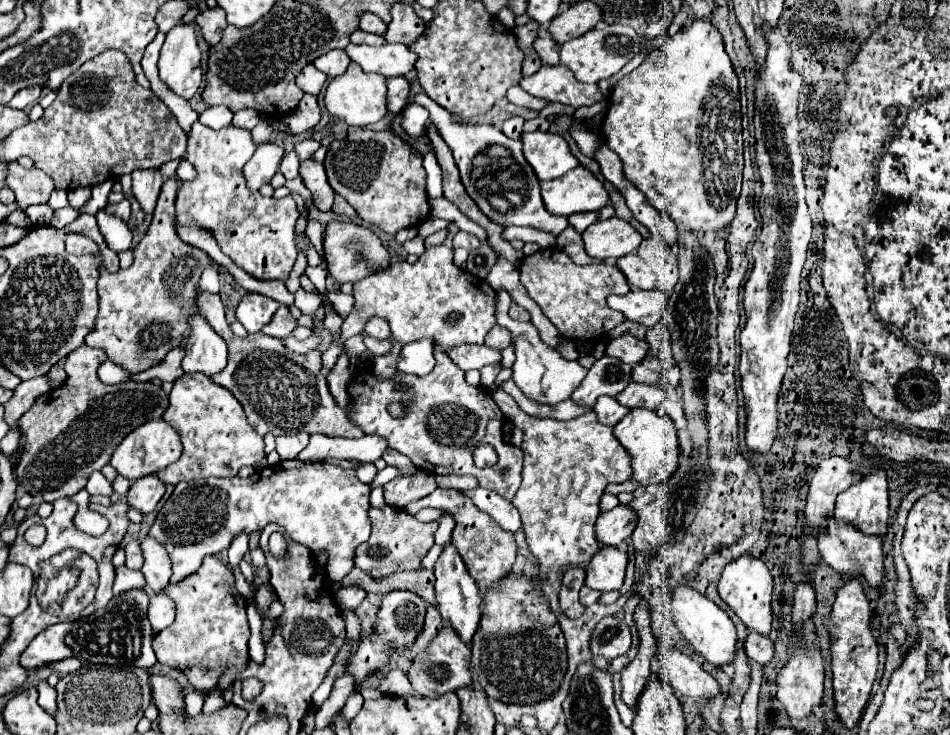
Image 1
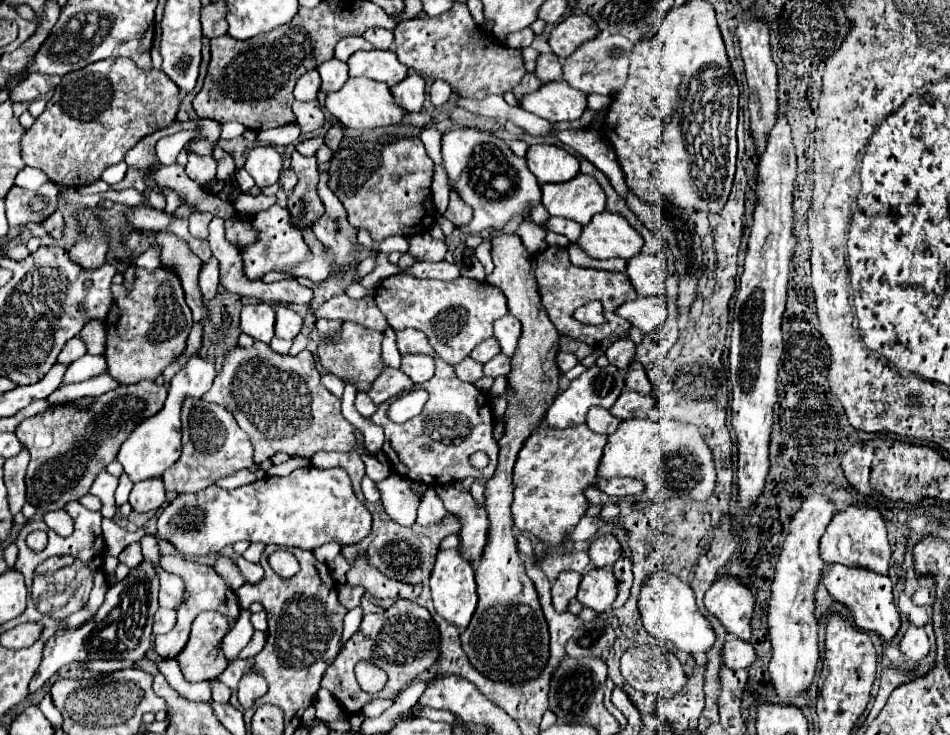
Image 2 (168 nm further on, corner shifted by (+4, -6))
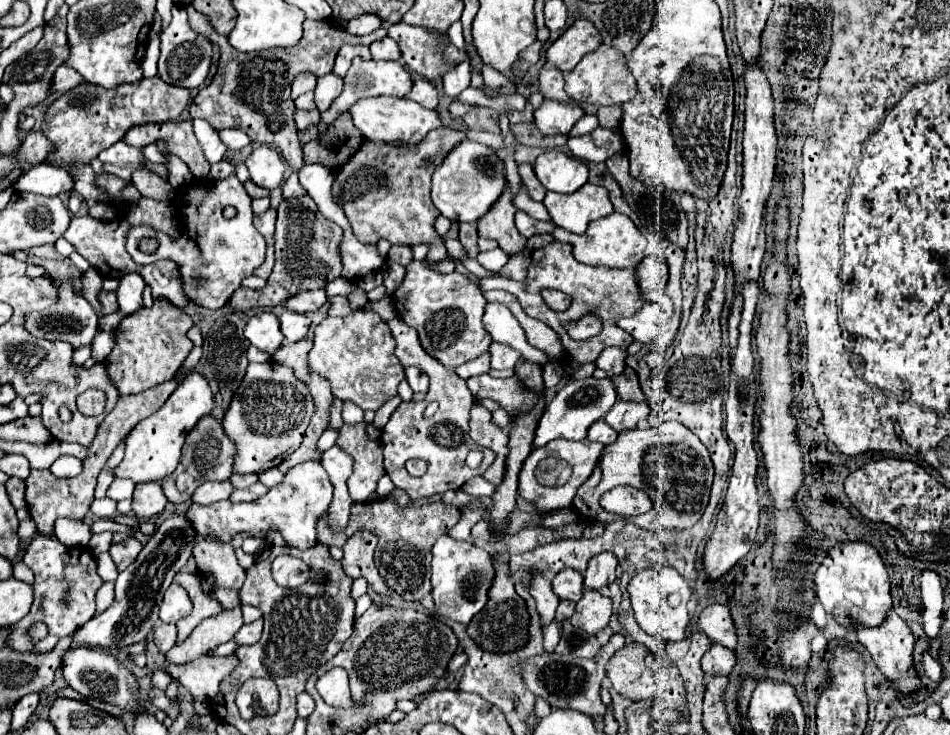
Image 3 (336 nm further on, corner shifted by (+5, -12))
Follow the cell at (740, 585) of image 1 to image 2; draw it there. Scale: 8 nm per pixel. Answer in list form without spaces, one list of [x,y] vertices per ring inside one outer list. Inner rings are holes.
[[[718,576],[704,596],[706,610],[716,616],[728,634],[748,642],[752,636],[750,618],[754,614],[754,596],[732,576]]]

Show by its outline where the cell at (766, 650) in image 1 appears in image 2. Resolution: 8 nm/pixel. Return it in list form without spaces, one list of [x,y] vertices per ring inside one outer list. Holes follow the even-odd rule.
[[[728,638],[722,646],[722,664],[730,670],[742,670],[748,668],[756,660],[754,648],[748,642],[742,642],[738,638]]]

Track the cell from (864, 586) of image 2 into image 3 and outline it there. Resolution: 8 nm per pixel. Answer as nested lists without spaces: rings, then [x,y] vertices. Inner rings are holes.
[[[889,612],[889,616],[885,616],[885,624],[881,628],[851,628],[857,636],[857,640],[871,652],[873,660],[877,662],[877,666],[881,668],[881,672],[893,682],[893,686],[897,690],[901,690],[903,694],[921,688],[921,680],[915,674],[913,668],[913,634],[909,630],[909,626],[897,616],[897,612]]]

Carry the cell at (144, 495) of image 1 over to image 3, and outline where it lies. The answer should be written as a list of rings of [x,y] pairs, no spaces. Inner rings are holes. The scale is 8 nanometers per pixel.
[[[137,484],[133,494],[133,512],[139,520],[149,520],[153,516],[159,516],[167,504],[167,498],[161,490],[161,484]]]

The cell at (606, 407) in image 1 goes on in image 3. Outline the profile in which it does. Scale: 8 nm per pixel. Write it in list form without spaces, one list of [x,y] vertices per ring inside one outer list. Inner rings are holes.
[[[597,420],[591,428],[589,428],[589,440],[601,442],[601,444],[613,444],[617,440],[617,432],[605,422],[605,420]]]

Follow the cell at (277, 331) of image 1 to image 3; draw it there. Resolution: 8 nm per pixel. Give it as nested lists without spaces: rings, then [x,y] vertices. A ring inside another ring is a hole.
[[[285,310],[279,316],[279,322],[281,322],[281,332],[283,332],[287,342],[297,342],[297,340],[305,338],[309,324],[311,324],[309,316],[297,314],[297,312],[291,312],[291,310]]]

